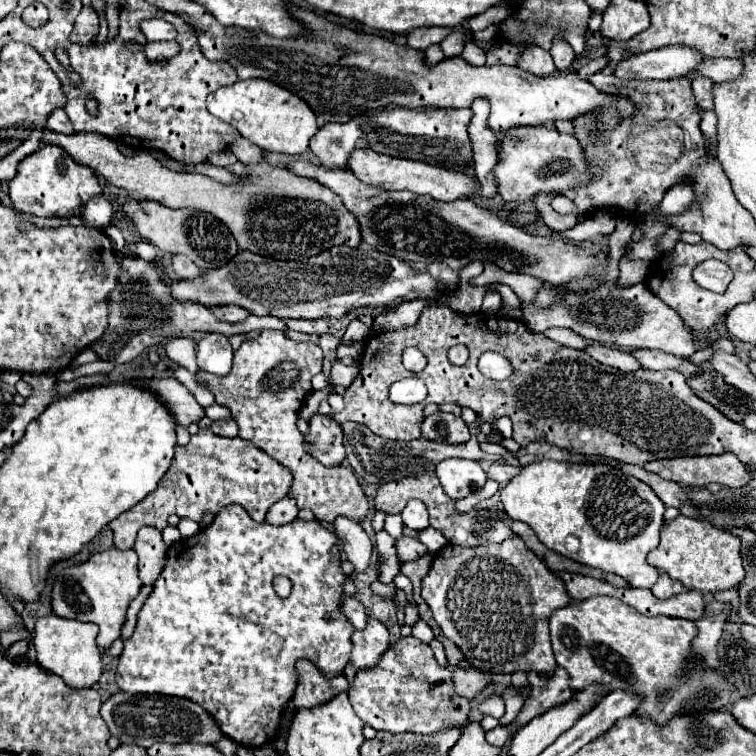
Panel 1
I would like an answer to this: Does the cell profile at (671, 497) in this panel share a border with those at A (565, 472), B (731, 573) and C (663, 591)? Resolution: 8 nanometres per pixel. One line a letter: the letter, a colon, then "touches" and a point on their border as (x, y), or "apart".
A: touches (642, 481)
B: touches (688, 516)
C: apart

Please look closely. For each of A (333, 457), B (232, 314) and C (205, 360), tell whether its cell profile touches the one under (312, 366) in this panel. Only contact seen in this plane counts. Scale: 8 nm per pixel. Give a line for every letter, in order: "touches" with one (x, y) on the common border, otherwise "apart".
A: touches (320, 461)
B: apart
C: touches (217, 374)

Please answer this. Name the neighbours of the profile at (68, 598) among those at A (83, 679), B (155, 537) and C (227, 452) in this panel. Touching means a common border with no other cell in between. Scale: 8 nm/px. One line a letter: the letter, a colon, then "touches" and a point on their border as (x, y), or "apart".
A: touches (82, 621)
B: touches (137, 566)
C: touches (122, 549)

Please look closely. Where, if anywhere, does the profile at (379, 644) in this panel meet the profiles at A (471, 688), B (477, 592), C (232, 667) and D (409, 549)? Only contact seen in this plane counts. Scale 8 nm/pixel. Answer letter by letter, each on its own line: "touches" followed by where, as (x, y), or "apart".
A: apart
B: apart
C: touches (350, 651)
D: apart

